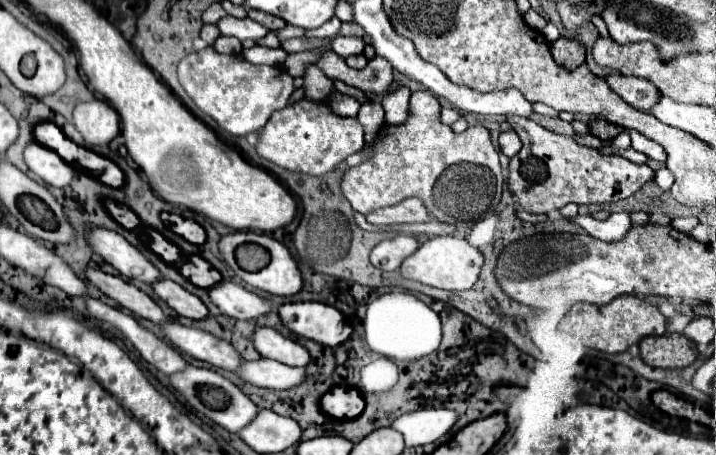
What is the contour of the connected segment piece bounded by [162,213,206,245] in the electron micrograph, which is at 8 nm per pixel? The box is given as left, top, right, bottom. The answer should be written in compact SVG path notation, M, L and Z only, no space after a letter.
M162 213L162 221L176 235L184 237L186 241L190 241L194 245L202 245L206 241L206 231L196 221L192 221L192 219L184 219L184 217L174 215L174 213Z

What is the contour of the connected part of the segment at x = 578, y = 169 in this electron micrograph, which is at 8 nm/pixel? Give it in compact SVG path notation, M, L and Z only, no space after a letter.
M508 117L508 121L522 141L522 149L510 159L508 187L518 205L530 213L552 213L568 203L590 205L620 201L654 177L648 165L636 165L618 155L602 155L592 147L578 145L574 137L546 131L532 119Z

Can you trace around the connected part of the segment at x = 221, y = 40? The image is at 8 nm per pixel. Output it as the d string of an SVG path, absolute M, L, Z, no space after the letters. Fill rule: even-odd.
M220 36L212 47L223 54L240 53L242 51L241 42L235 37Z

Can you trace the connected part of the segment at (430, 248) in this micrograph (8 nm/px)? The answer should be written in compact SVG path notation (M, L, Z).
M450 235L450 237L434 237L422 243L420 249L400 265L400 273L406 279L414 279L430 287L438 287L446 291L466 291L472 289L474 283L478 281L482 263L484 257L476 247L472 247L464 237Z

